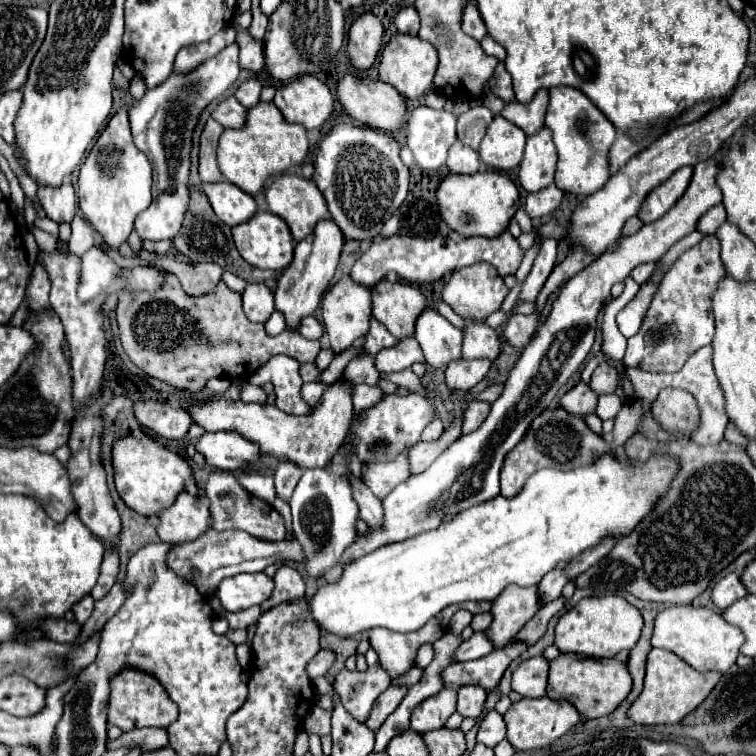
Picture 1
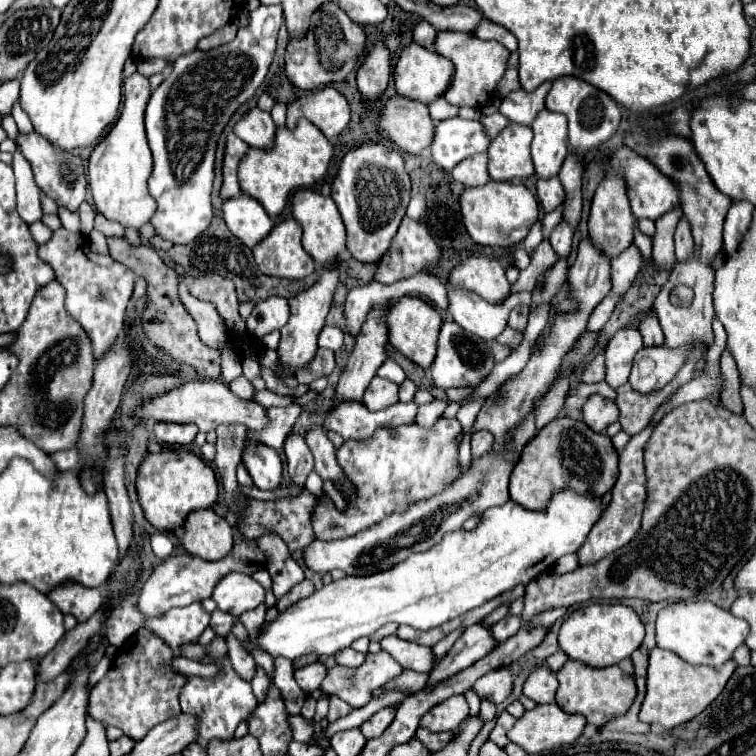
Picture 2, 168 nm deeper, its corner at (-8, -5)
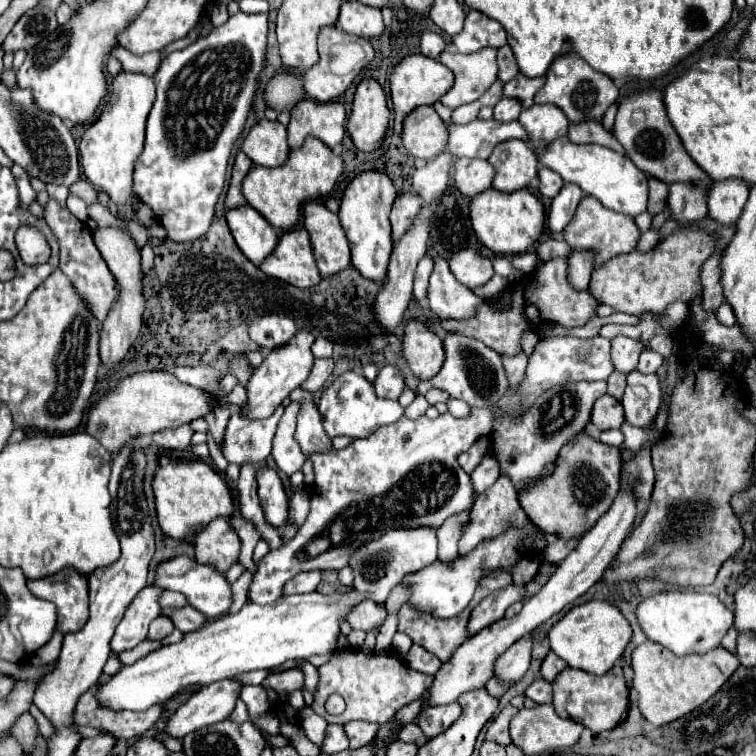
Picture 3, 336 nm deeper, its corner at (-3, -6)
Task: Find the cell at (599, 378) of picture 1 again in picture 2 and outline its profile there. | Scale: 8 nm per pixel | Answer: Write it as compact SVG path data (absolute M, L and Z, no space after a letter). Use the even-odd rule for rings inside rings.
M620 329L606 347L606 383L618 389L628 381L634 355L642 349L642 337L638 329Z

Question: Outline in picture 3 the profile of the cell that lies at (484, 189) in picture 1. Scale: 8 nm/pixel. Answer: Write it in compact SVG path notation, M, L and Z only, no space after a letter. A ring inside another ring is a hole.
M485 190L471 200L471 226L477 238L497 254L519 254L531 248L545 228L545 208L529 190L499 192Z

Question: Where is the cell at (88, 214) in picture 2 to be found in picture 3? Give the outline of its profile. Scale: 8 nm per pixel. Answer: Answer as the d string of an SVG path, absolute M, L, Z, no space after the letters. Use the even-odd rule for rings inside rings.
M69 194L69 198L67 198L67 210L71 214L75 214L81 222L87 222L87 204L79 196Z

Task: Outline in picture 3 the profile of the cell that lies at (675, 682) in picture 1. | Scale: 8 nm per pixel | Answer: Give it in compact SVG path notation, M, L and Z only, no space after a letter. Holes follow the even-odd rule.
M645 640L631 654L631 668L635 672L633 688L639 694L639 710L645 716L645 720L655 726L669 724L693 712L695 708L699 708L699 704L707 702L713 696L713 692L717 692L731 678L737 666L737 656L721 646L705 654L675 656L671 654L671 650L651 640Z

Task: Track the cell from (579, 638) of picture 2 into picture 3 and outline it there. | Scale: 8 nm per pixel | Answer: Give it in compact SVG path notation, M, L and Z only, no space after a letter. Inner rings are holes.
M591 600L579 606L573 606L551 630L549 642L551 650L567 662L571 668L585 670L589 674L605 674L621 658L625 646L631 640L631 626L617 606L601 600Z

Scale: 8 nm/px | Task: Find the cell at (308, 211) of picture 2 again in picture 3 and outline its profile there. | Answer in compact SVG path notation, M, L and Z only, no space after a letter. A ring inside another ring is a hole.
M307 202L303 208L305 228L311 236L315 260L323 278L329 278L351 266L351 248L341 220L319 202Z

